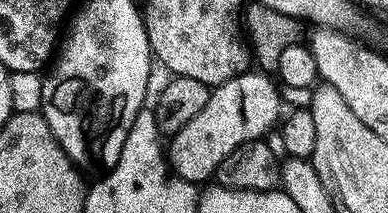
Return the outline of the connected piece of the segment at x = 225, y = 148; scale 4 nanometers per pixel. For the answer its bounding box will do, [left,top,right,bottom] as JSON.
[168,70,280,186]

